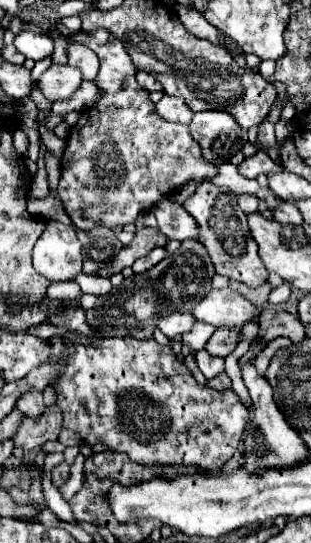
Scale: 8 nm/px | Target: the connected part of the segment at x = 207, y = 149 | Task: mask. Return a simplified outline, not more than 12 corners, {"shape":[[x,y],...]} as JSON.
{"shape":[[226,111],[194,113],[190,133],[212,165],[242,149]]}

